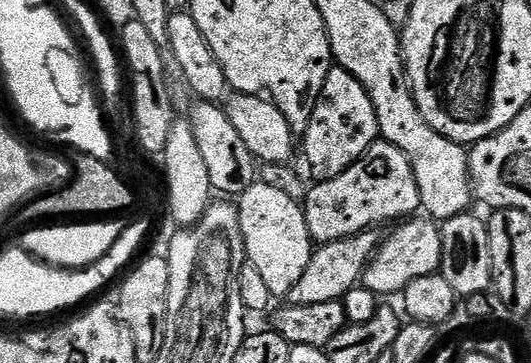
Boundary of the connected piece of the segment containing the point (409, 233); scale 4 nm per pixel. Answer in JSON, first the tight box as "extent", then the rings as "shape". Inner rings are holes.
{"extent":[361,219,441,295],"shape":[[[407,219],[396,224],[391,234],[382,238],[374,257],[368,262],[361,278],[362,288],[373,291],[376,295],[383,293],[402,294],[413,279],[421,279],[421,275],[439,272],[441,263],[440,226],[434,220]]]}

